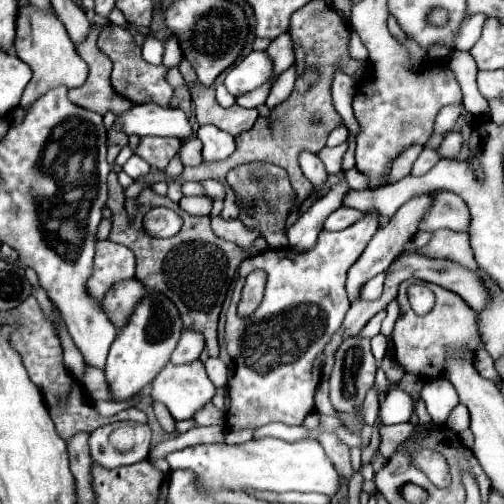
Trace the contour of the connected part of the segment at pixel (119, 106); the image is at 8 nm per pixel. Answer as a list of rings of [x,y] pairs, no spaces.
[[[91,25],[85,41],[81,45],[75,45],[81,59],[89,65],[89,77],[85,85],[69,91],[69,99],[75,105],[99,115],[105,115],[109,109],[115,109],[115,113],[125,113],[125,109],[133,107],[133,103],[117,97],[117,93],[113,95],[113,87],[109,85],[111,61],[97,49],[97,37],[101,29],[101,25]]]

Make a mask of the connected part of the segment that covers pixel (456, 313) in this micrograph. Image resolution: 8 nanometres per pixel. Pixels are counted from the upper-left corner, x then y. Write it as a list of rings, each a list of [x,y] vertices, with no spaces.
[[[405,281],[399,287],[399,305],[401,305],[401,315],[393,327],[393,343],[395,343],[395,353],[393,359],[407,371],[413,373],[415,377],[419,377],[421,381],[431,381],[435,377],[445,377],[443,373],[445,363],[447,363],[447,353],[449,351],[461,351],[461,349],[469,349],[475,351],[477,347],[483,345],[481,341],[481,333],[477,329],[477,311],[473,311],[459,295],[455,295],[449,289],[443,289],[439,285],[433,285],[433,293],[437,297],[435,307],[419,317],[415,315],[415,311],[411,309],[409,301],[407,301],[407,287],[415,283],[415,281]]]

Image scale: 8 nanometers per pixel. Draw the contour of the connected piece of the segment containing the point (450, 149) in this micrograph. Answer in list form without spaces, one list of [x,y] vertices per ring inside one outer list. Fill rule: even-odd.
[[[451,131],[451,133],[447,133],[447,137],[443,139],[443,143],[441,143],[441,147],[437,149],[437,153],[439,153],[441,159],[457,159],[461,147],[463,147],[463,137],[461,137],[461,133]]]

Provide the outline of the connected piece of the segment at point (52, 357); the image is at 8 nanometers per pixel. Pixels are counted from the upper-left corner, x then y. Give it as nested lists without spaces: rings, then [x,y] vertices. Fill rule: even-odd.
[[[27,297],[17,309],[7,311],[5,319],[11,325],[11,345],[21,355],[23,365],[29,373],[29,379],[43,391],[43,395],[47,399],[47,405],[49,405],[51,419],[55,423],[55,429],[57,429],[61,439],[69,439],[71,435],[75,435],[79,431],[91,433],[91,431],[95,431],[95,429],[99,429],[107,423],[125,421],[125,419],[147,423],[147,415],[143,411],[139,411],[137,407],[129,407],[129,409],[125,409],[125,411],[121,411],[113,417],[103,417],[89,403],[85,403],[85,399],[81,395],[81,389],[73,383],[73,379],[67,375],[67,369],[63,365],[63,349],[61,349],[59,337],[55,335],[53,325],[47,321],[39,303],[33,297]]]

